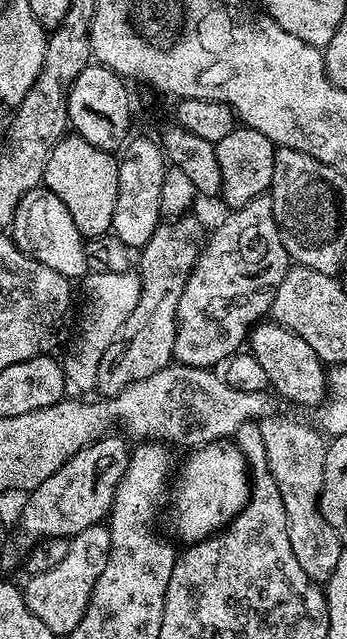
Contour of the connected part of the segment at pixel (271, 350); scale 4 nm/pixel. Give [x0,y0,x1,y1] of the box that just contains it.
[249,321,327,409]

